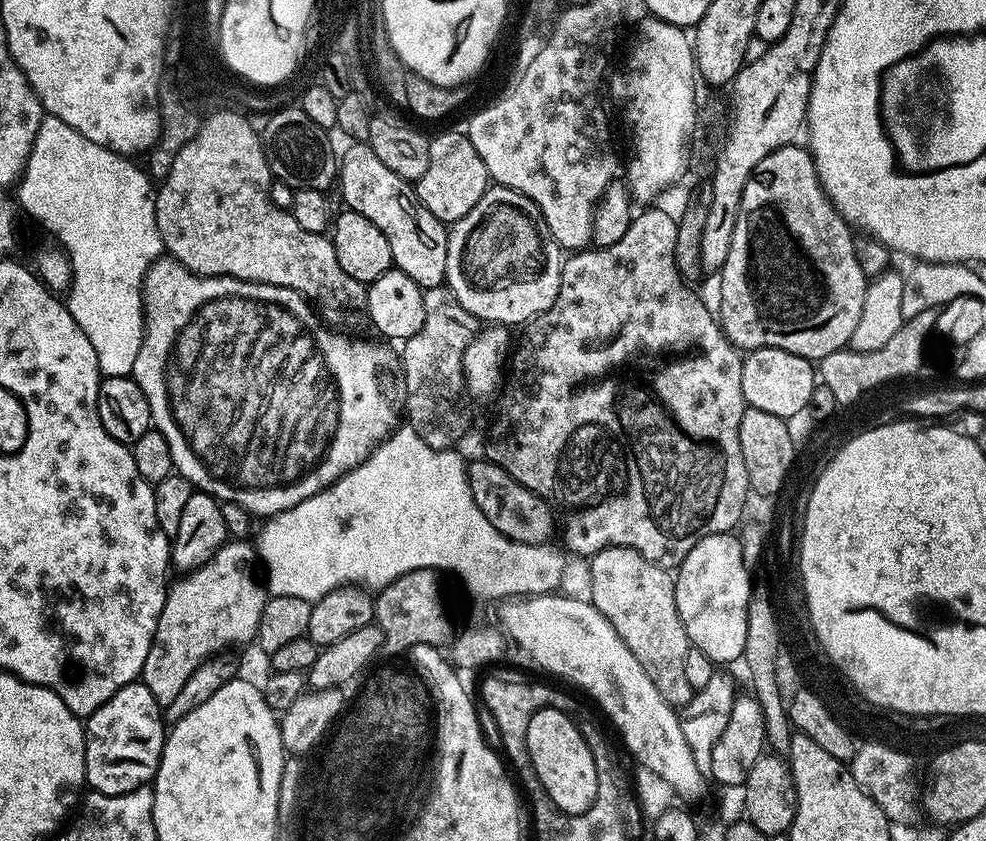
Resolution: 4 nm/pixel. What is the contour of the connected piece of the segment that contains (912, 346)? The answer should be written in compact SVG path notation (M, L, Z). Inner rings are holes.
M931 308L922 314L909 317L894 334L894 338L882 346L880 350L869 352L855 352L853 350L841 350L834 354L826 354L824 360L819 361L818 376L826 386L830 386L837 403L841 405L846 400L852 400L861 389L868 385L877 384L890 376L896 376L903 372L911 372L916 368L920 359L921 344L924 342L925 332L928 326L938 322L937 309Z

